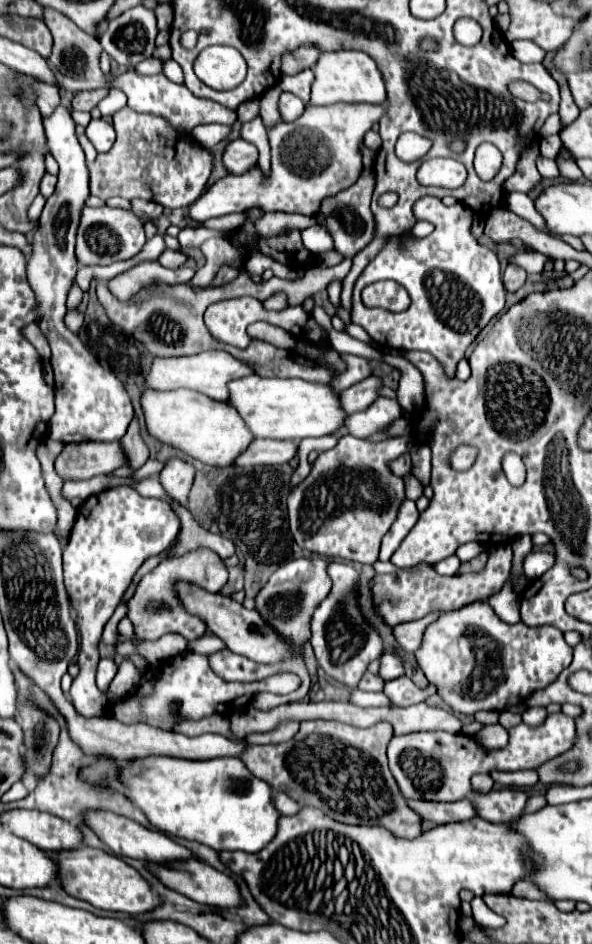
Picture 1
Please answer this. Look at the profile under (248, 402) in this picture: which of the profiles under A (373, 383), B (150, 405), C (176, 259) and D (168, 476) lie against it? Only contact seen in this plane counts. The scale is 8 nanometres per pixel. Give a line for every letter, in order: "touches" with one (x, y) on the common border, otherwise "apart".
A: touches (342, 404)
B: touches (243, 419)
C: apart
D: apart

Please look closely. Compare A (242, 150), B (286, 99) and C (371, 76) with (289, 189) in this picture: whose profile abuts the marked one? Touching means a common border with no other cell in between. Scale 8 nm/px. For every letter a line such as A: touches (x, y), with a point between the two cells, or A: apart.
A: touches (244, 172)
B: touches (296, 118)
C: touches (345, 103)

